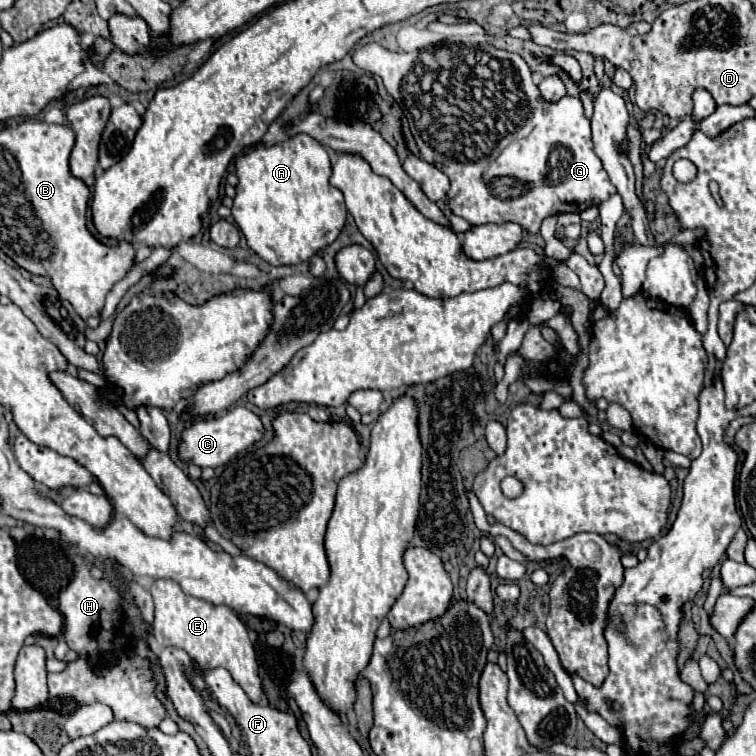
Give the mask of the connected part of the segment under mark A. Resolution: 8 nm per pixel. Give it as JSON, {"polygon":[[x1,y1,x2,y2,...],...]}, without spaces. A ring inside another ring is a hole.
{"polygon":[[297,134,293,138,287,138,281,144,275,146,257,146,235,160,237,168,237,194,233,200,233,218,239,226,239,230,245,234,247,244,269,264,273,266,285,266,285,264,301,264,309,260,317,250,331,244,341,228,345,226,345,198,339,188,333,188,329,184,331,176,331,162,327,156,327,150,309,134]]}

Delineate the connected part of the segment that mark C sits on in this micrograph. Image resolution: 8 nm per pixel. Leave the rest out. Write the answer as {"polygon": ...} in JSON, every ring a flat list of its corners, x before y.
{"polygon":[[237,406,233,410,227,410,223,416,195,420,195,424,191,424,181,432,177,454,187,464,197,464,199,468,217,468,227,464,241,450,259,442,261,436,263,436,263,424,259,416,243,406]]}

